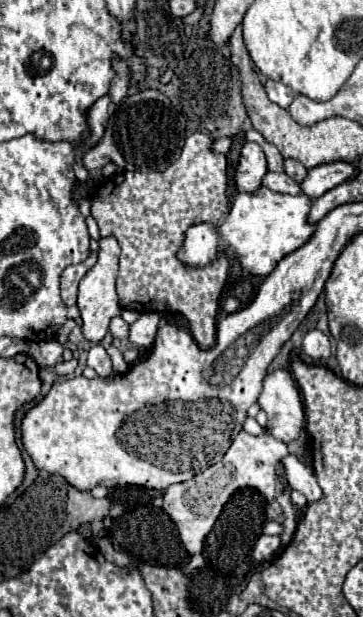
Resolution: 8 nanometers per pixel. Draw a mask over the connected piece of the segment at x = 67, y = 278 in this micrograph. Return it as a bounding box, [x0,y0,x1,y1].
[61,255,93,307]

